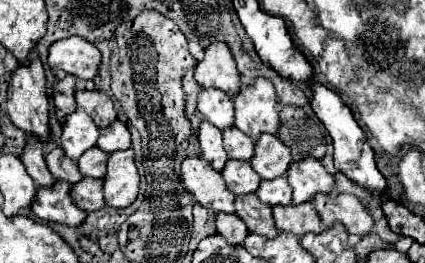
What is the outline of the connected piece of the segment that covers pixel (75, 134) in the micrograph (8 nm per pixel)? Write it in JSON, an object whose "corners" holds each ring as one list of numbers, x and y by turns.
{"corners":[[77,109,63,123,61,147,69,159,79,159,81,153,85,153,89,147,97,143,97,137,99,137,97,125,85,111]]}

